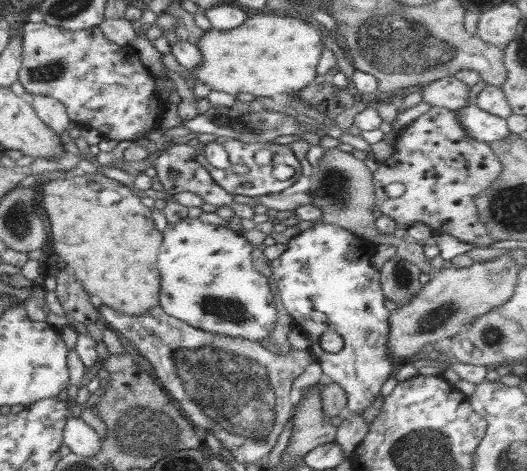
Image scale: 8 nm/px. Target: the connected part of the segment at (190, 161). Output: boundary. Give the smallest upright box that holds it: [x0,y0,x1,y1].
[152,144,234,208]

